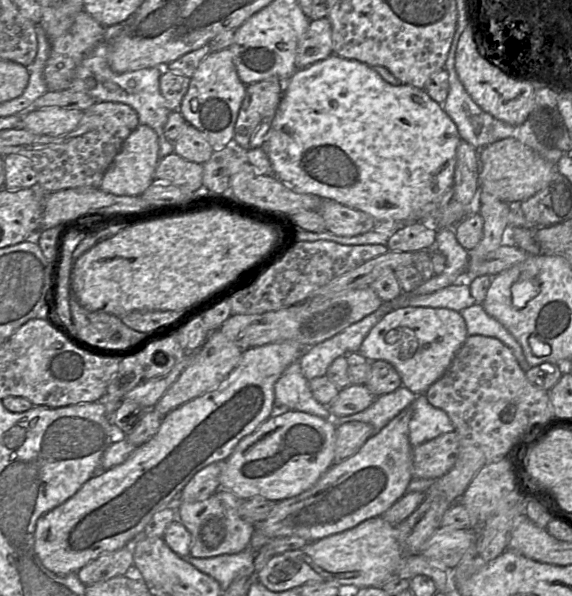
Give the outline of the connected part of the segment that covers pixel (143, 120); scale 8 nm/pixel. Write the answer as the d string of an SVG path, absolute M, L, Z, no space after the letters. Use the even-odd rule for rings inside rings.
M127 20L110 27L105 27L104 39L77 66L69 89L84 92L94 98L96 102L118 102L131 106L137 113L140 124L150 126L157 134L159 141L160 159L174 152L174 142L170 142L164 135L164 125L170 114L167 102L160 92L159 81L164 67L151 67L124 73L114 72L107 63L107 53L111 43L127 25ZM87 78L97 81L96 87L89 89L85 83Z

